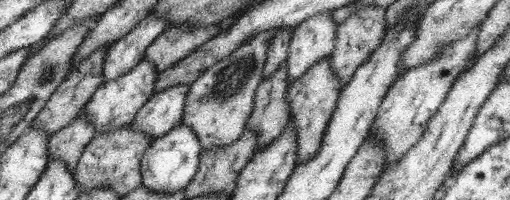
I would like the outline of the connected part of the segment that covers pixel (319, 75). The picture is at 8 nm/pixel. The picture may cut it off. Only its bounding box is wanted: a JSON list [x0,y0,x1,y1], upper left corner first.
[286,56,344,165]

